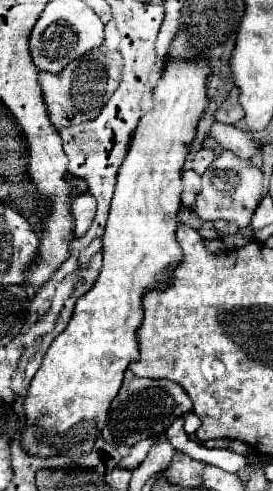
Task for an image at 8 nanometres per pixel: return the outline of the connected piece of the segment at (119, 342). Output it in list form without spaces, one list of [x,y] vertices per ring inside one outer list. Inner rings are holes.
[[[205,60],[191,62],[169,62],[163,70],[159,84],[153,90],[153,108],[141,116],[139,126],[135,128],[129,152],[119,168],[115,194],[111,200],[109,220],[103,234],[103,268],[93,284],[93,288],[83,294],[73,310],[73,316],[67,328],[51,342],[47,354],[43,356],[41,368],[31,380],[27,396],[23,400],[25,406],[25,424],[21,434],[21,448],[37,458],[53,458],[53,456],[69,456],[79,458],[83,454],[91,454],[105,422],[111,400],[117,396],[123,372],[129,362],[137,360],[137,340],[135,330],[141,324],[141,296],[147,288],[163,288],[173,278],[173,268],[181,260],[181,248],[175,240],[177,210],[181,206],[181,170],[185,156],[189,152],[191,140],[195,136],[195,128],[201,112],[205,110],[205,82],[209,76],[209,64]]]

